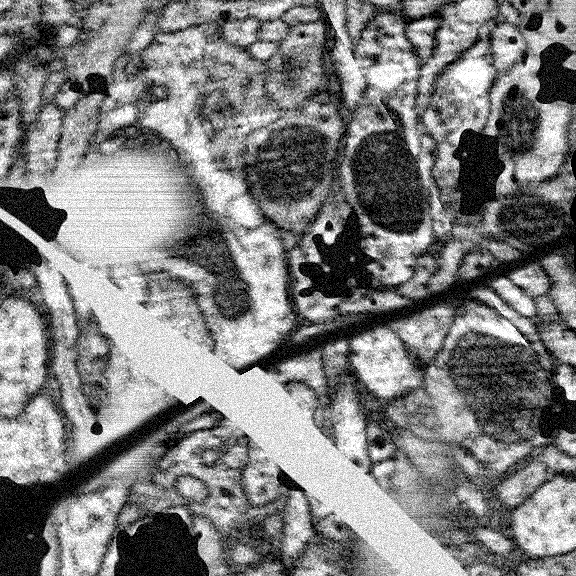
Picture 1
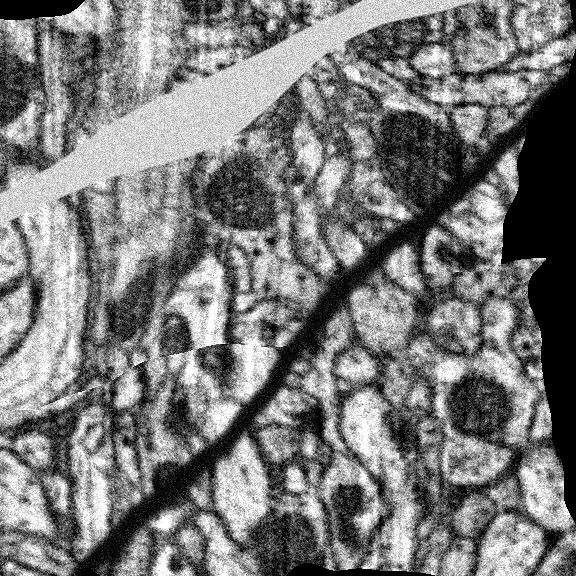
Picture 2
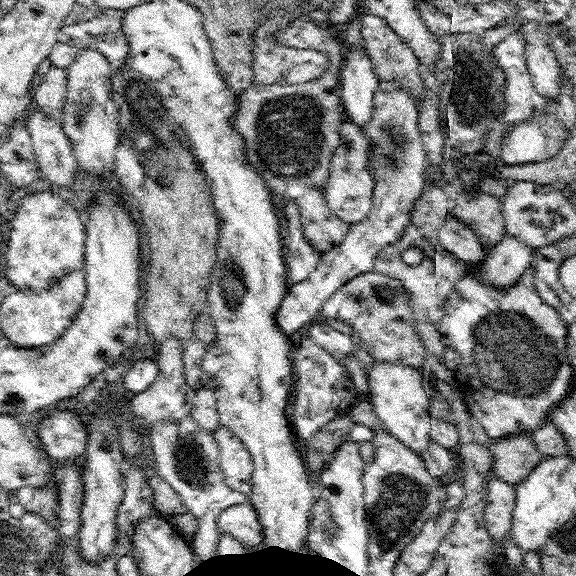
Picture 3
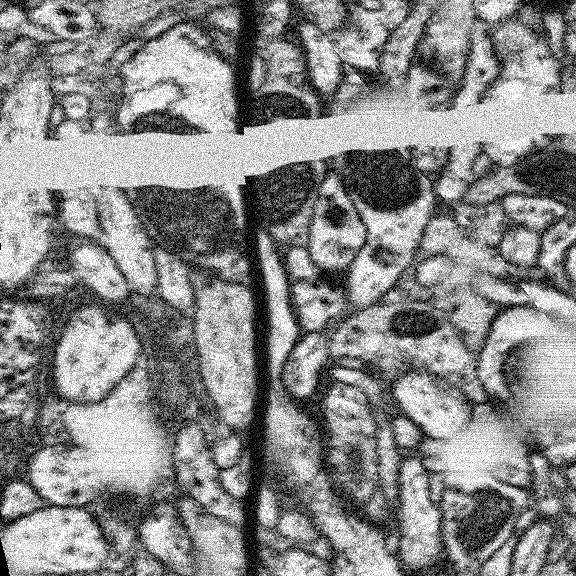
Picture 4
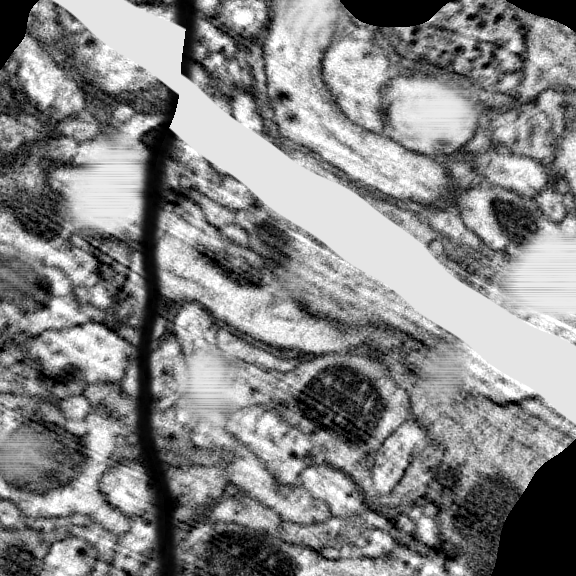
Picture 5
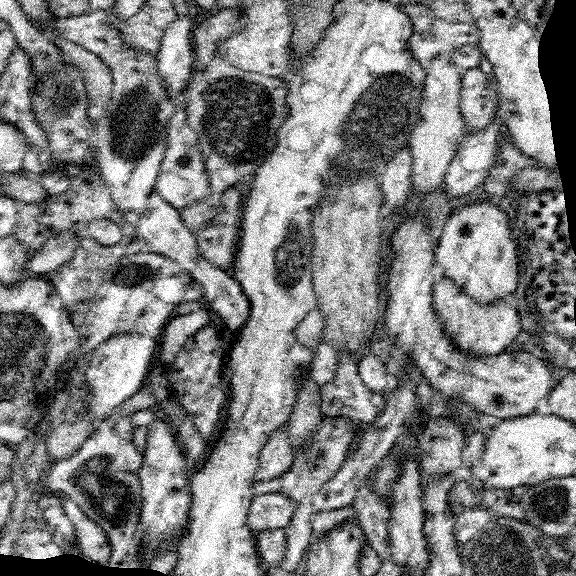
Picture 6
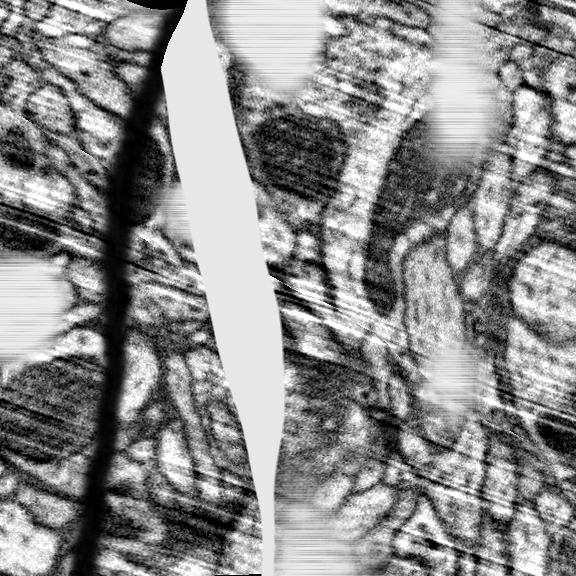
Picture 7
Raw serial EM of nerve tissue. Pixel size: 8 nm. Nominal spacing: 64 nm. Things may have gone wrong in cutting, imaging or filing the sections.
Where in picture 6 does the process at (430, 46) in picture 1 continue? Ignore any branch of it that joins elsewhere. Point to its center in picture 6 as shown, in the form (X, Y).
(65, 1)

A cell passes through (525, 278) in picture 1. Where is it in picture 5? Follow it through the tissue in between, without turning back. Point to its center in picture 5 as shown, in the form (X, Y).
(70, 560)

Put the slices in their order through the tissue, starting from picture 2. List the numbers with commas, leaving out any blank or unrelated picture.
2, 5, 3, 6, 4, 7, 1

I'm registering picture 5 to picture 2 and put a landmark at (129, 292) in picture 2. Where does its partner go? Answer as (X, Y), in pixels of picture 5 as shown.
(298, 256)

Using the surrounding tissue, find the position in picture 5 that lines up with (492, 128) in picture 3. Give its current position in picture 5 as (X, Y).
(202, 556)

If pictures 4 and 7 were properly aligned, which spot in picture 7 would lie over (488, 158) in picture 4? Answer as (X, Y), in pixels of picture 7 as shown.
(72, 214)

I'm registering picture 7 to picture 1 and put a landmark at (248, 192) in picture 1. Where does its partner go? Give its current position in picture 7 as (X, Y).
(341, 176)

